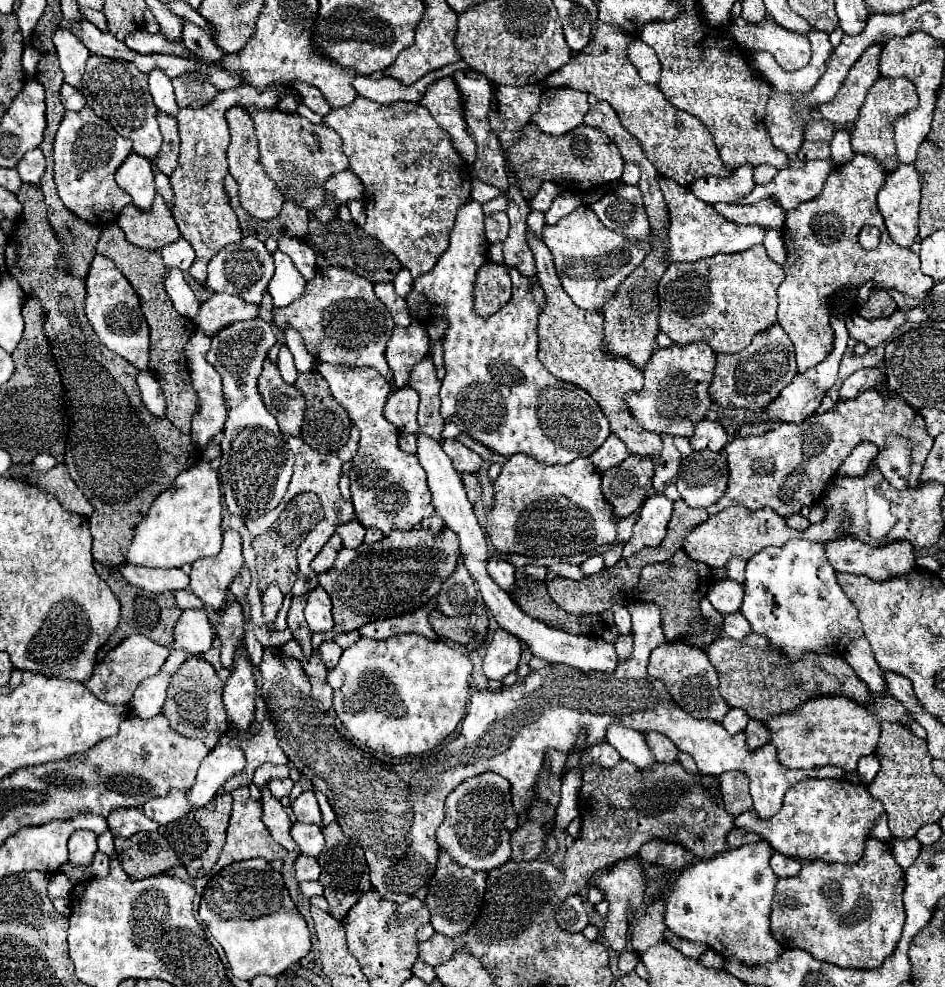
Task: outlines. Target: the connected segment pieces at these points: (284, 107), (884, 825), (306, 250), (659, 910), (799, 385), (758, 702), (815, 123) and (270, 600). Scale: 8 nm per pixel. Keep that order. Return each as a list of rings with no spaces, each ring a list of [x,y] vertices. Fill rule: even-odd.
[[[284,94],[284,96],[280,98],[280,102],[278,102],[278,110],[294,114],[296,108],[298,108],[298,104],[300,104],[300,100],[298,100],[296,94]]]
[[[882,814],[876,822],[874,822],[874,826],[872,826],[872,830],[870,830],[870,836],[872,838],[878,838],[878,840],[890,840],[892,838],[892,834],[890,834],[890,830],[888,830],[888,818],[886,818],[886,814]]]
[[[284,238],[282,242],[278,242],[278,250],[282,250],[284,254],[288,254],[294,262],[294,266],[298,268],[298,272],[304,276],[306,282],[310,282],[316,274],[316,256],[310,250],[310,246],[298,238]]]
[[[658,900],[646,908],[646,914],[632,928],[630,944],[632,944],[634,952],[642,954],[648,946],[664,942],[664,938],[662,938],[664,930],[666,930],[664,906],[662,906],[662,900]]]
[[[832,314],[832,320],[830,320],[832,330],[834,330],[834,350],[832,350],[832,354],[830,354],[824,362],[820,362],[818,366],[810,368],[806,374],[796,374],[796,376],[794,376],[792,384],[788,384],[788,386],[780,392],[778,400],[774,400],[774,402],[766,408],[766,414],[772,416],[772,420],[800,424],[800,422],[804,422],[808,416],[812,416],[812,414],[816,412],[816,408],[820,406],[820,402],[822,402],[822,398],[826,396],[826,392],[828,392],[828,390],[836,384],[836,380],[838,380],[838,366],[840,366],[842,354],[846,352],[846,342],[848,342],[848,338],[850,338],[848,328],[846,328],[844,322],[846,322],[846,320],[844,320],[842,314]]]
[[[750,634],[742,640],[720,636],[706,648],[706,656],[720,676],[722,698],[730,706],[746,710],[750,718],[760,722],[780,712],[792,712],[814,696],[846,696],[858,704],[870,704],[866,684],[854,674],[842,656],[804,654],[796,662],[772,648],[772,644],[760,634]]]
[[[824,118],[812,120],[804,128],[804,140],[812,140],[812,142],[824,140],[824,142],[830,142],[832,136],[834,136],[834,126],[832,126],[832,122],[828,122]]]
[[[270,584],[268,590],[262,594],[262,602],[264,602],[264,620],[266,624],[272,624],[276,620],[276,614],[282,606],[284,594],[280,592],[280,588],[276,584]]]

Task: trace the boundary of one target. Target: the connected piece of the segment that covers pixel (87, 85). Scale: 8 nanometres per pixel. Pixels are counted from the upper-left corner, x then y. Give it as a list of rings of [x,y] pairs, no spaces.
[[[92,54],[86,62],[82,94],[88,100],[88,106],[96,112],[96,116],[110,122],[120,136],[132,140],[132,150],[136,154],[154,160],[154,156],[160,152],[162,136],[160,136],[158,122],[156,122],[158,108],[150,100],[150,92],[146,88],[146,78],[148,76],[130,62]]]

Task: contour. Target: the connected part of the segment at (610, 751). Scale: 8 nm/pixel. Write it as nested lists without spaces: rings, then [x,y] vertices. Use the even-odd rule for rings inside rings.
[[[596,744],[592,748],[588,748],[584,754],[582,754],[582,762],[592,762],[592,764],[600,764],[604,768],[612,768],[618,764],[620,756],[618,752],[610,746],[610,744]],[[588,752],[588,754],[586,754]]]

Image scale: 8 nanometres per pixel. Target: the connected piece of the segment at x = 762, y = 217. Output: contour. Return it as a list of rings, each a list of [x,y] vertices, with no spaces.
[[[762,200],[754,206],[738,206],[728,202],[716,202],[712,204],[718,214],[722,214],[726,220],[734,224],[758,224],[762,228],[774,228],[784,230],[784,218],[786,212],[772,200]]]

